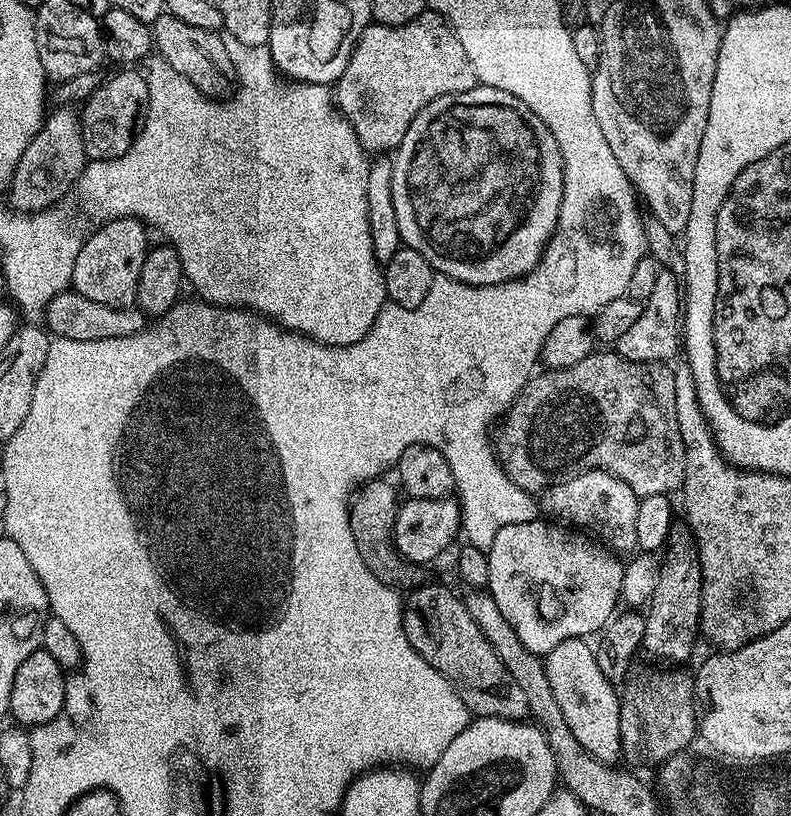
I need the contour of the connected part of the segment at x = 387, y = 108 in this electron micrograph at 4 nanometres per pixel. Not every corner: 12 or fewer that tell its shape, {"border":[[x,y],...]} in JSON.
{"border":[[369,23],[334,85],[365,153],[477,84],[451,24]]}

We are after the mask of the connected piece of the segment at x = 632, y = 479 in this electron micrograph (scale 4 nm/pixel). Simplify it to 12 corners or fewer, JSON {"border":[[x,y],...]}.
{"border":[[593,350],[533,375],[498,455],[540,494],[601,468],[683,489],[667,363]]}

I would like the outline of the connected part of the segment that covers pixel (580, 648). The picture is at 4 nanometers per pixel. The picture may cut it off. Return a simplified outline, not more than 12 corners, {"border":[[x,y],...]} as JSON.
{"border":[[587,639],[543,657],[562,714],[594,759],[621,759],[621,697]]}

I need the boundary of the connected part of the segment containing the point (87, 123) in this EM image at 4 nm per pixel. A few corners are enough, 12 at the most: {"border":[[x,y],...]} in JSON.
{"border":[[120,70],[79,109],[88,160],[113,160],[148,111],[143,71]]}

